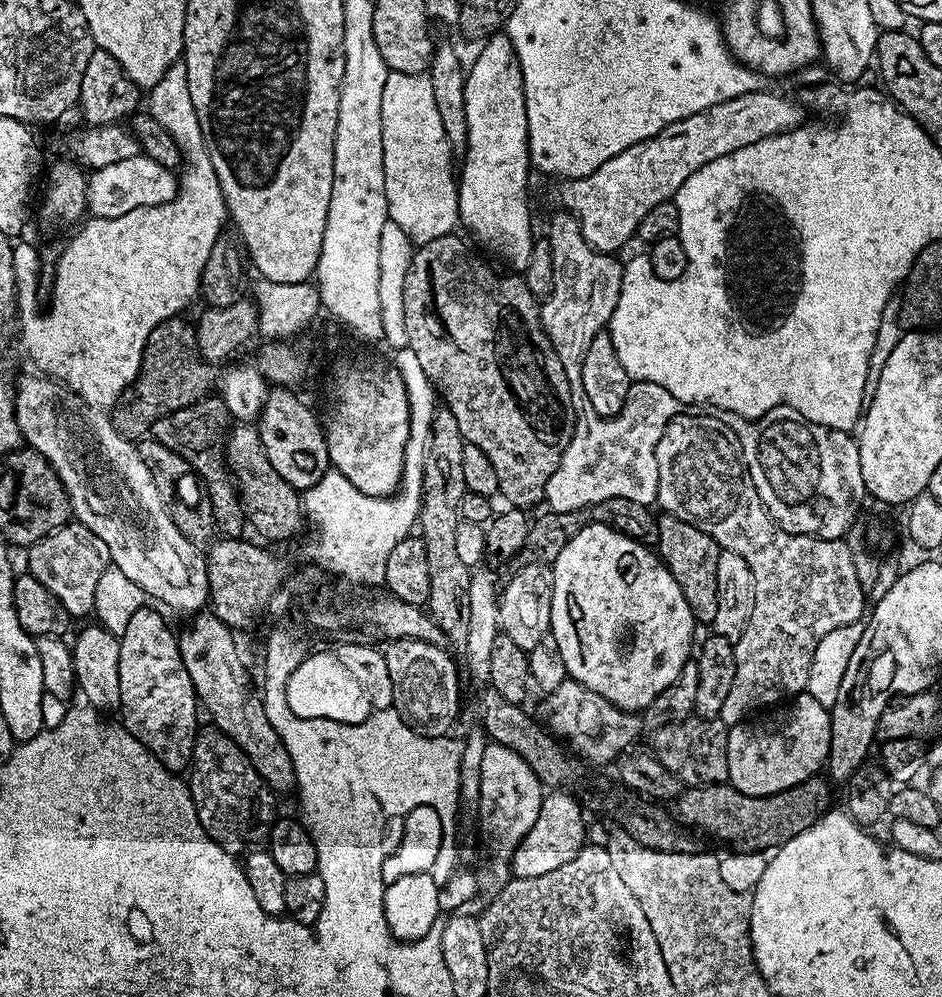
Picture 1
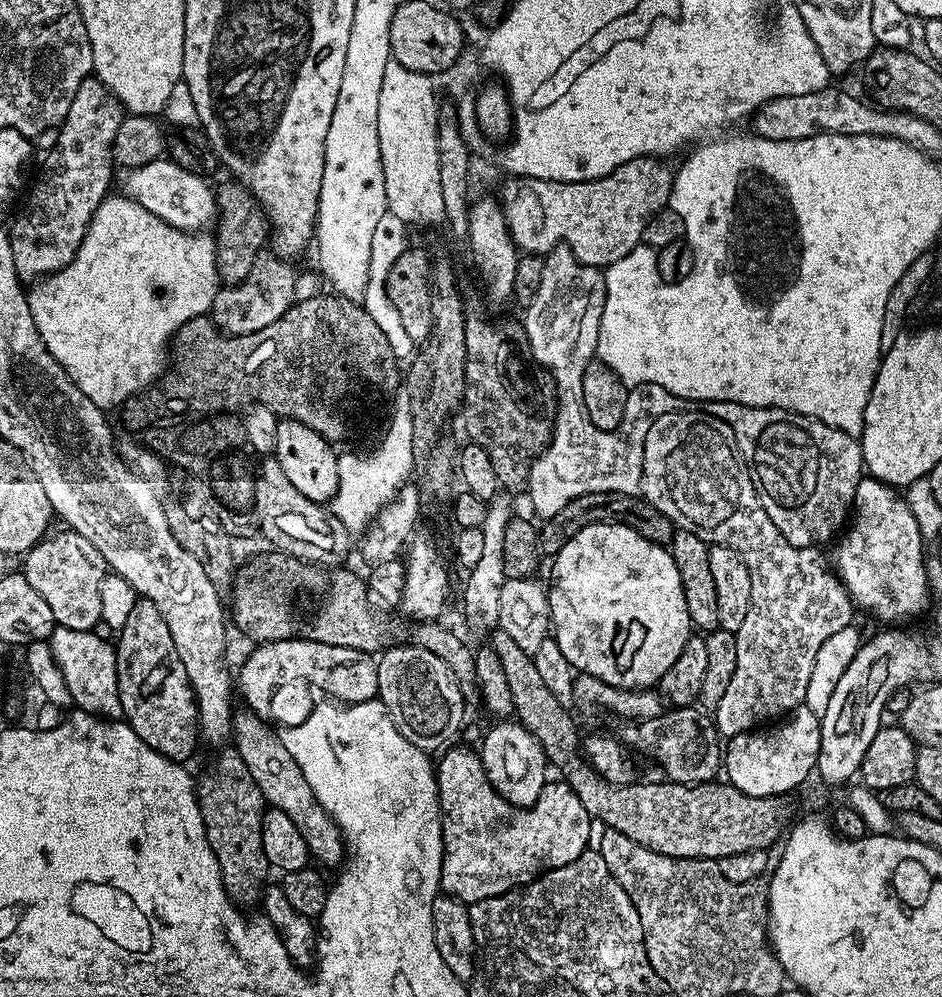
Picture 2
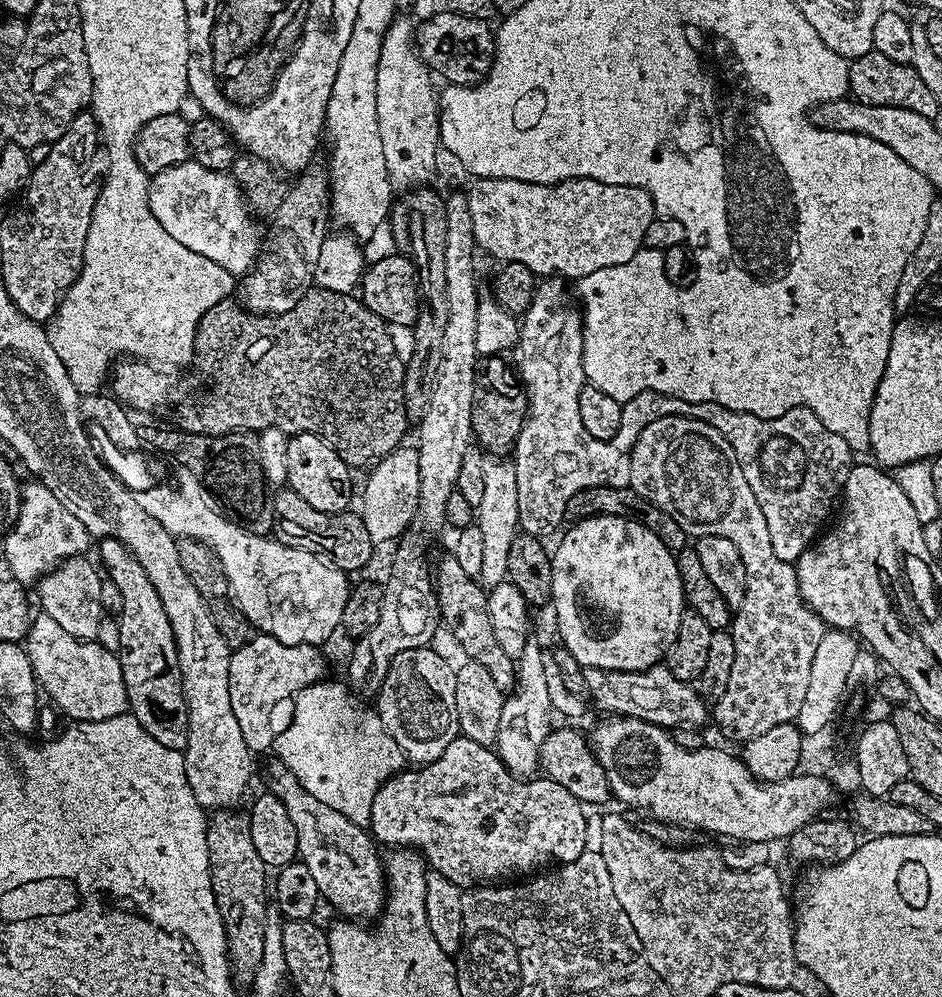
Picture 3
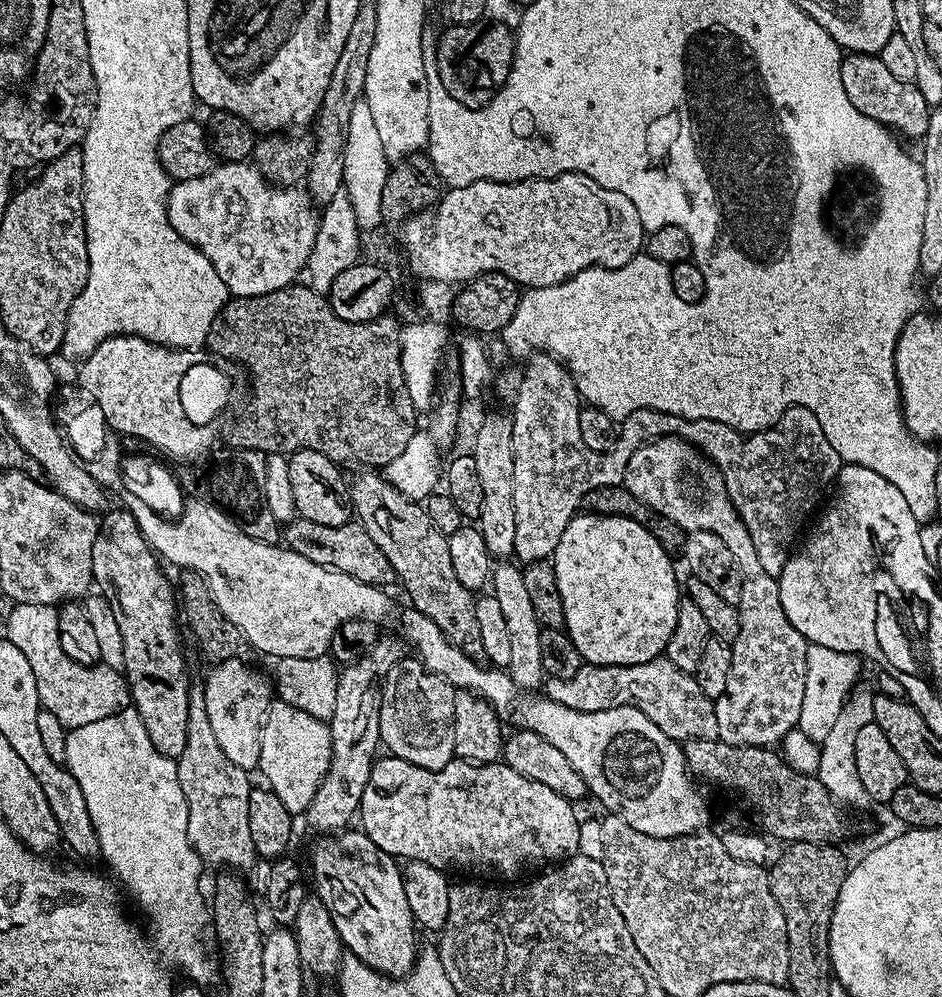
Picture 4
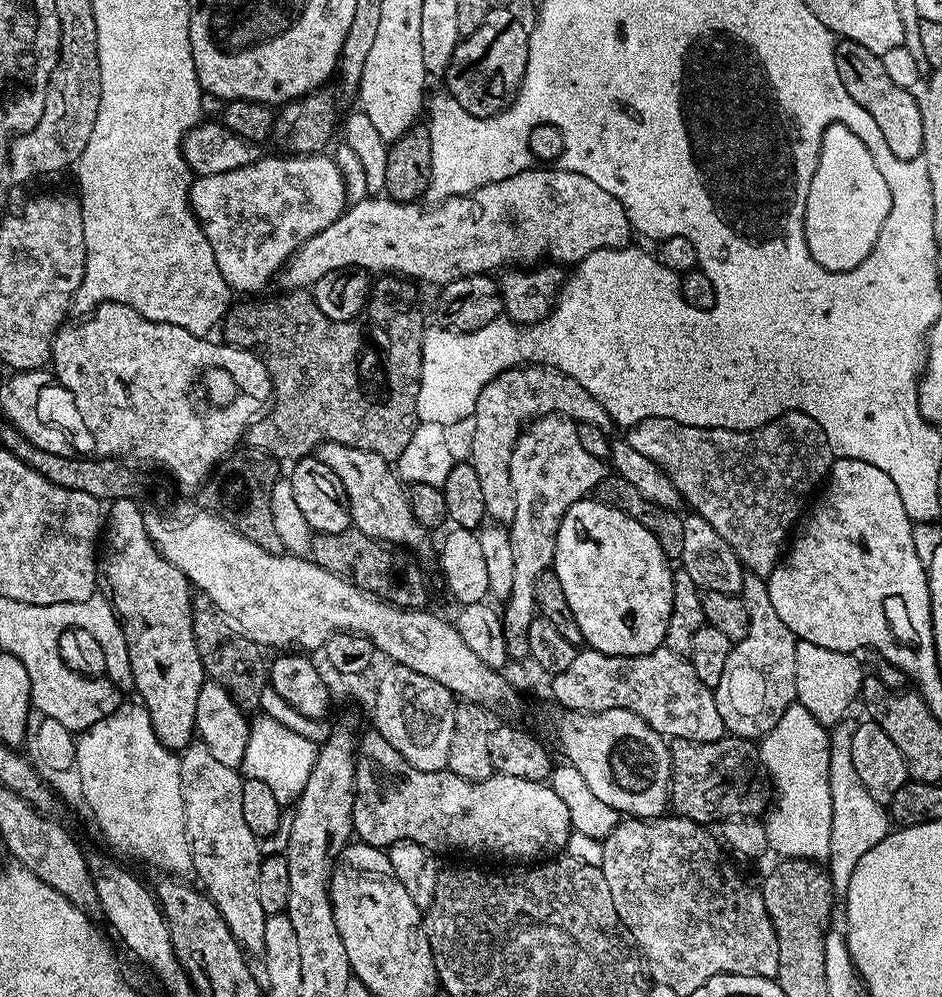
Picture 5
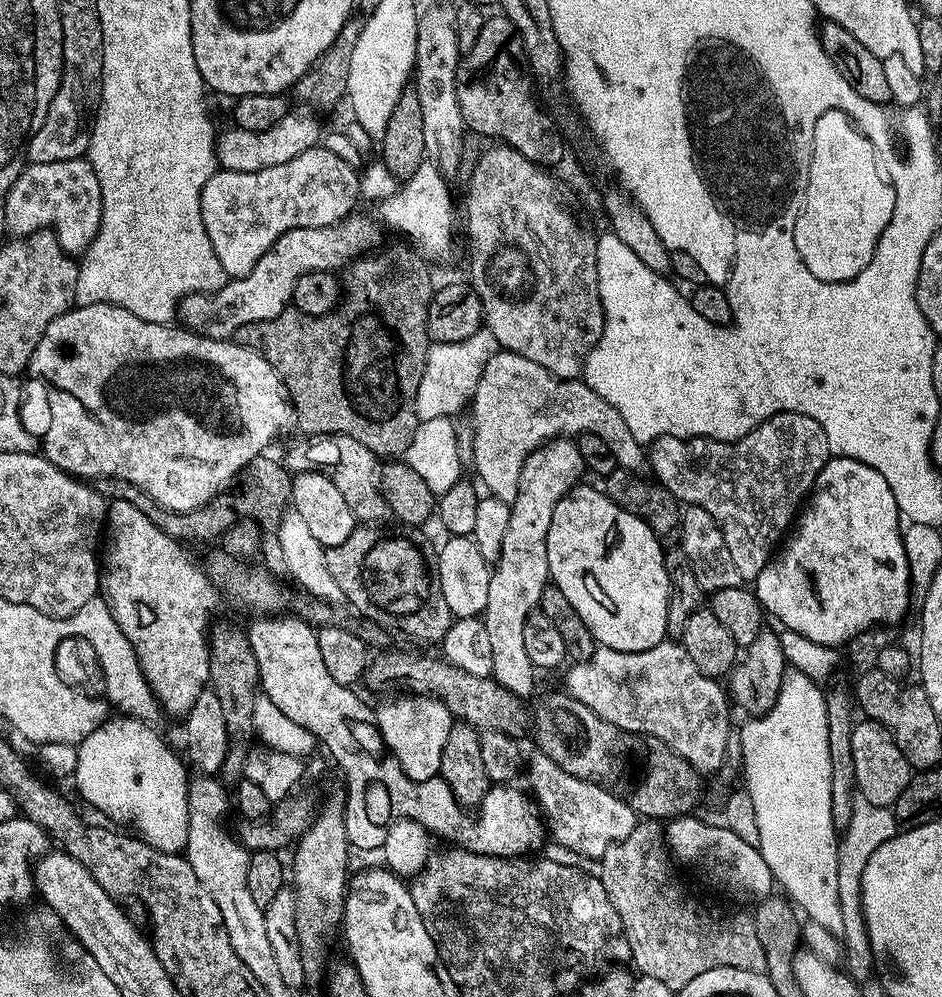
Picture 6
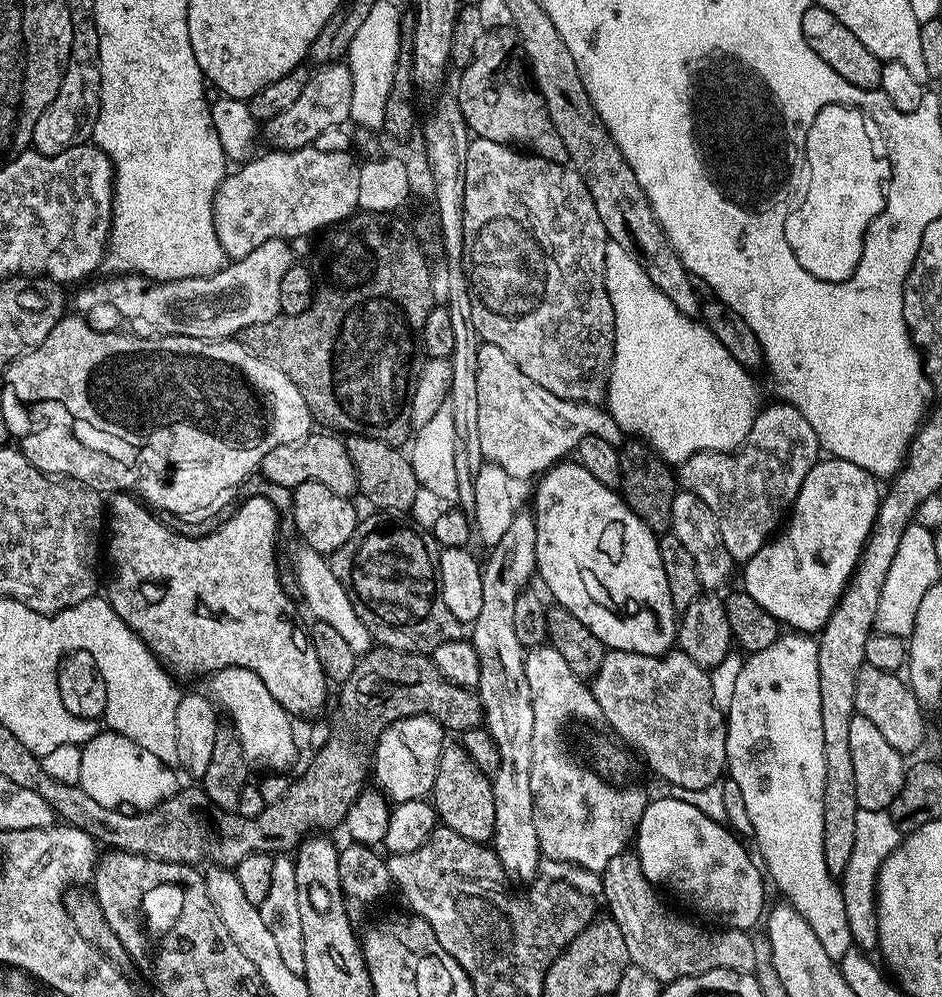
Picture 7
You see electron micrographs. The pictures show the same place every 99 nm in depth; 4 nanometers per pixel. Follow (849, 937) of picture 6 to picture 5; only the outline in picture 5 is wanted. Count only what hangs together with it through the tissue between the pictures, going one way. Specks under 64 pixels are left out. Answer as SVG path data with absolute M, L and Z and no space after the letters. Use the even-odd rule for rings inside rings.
M845 718L835 725L830 732L830 806L832 821L830 822L830 854L826 861L826 871L832 879L832 890L837 897L847 897L850 878L854 874L854 866L862 858L862 854L874 850L882 838L890 831L890 812L885 805L874 802L862 786L862 778L858 778L858 770L854 770L854 730L857 721Z

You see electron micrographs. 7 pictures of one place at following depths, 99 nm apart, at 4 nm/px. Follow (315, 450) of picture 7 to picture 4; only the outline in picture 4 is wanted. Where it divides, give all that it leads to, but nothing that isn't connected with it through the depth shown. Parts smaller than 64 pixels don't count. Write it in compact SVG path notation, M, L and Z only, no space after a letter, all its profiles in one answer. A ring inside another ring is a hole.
M360 470L356 477L351 477L350 491L352 493L352 511L355 519L374 538L374 542L386 554L393 573L404 583L408 591L411 607L416 608L426 618L430 618L440 630L444 637L454 646L458 646L465 654L473 658L483 653L482 642L478 632L478 614L476 613L477 597L474 592L458 580L454 574L453 563L450 558L450 546L448 537L443 536L434 526L427 507L423 503L406 498L406 494L399 492L390 481L385 480L383 475L376 470Z

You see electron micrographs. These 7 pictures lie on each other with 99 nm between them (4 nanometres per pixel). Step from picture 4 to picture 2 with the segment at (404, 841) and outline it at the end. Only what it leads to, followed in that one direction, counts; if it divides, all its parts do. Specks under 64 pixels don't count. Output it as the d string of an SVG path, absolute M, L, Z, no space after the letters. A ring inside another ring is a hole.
M451 748L443 753L445 756L440 764L438 760L435 765L436 793L440 796L440 825L444 835L444 857L440 871L443 895L455 896L463 904L471 906L486 898L506 894L511 888L531 884L552 868L566 866L583 852L589 851L588 839L592 836L594 821L567 782L549 782L529 807L515 808L492 791L490 778L486 778L486 770L473 749L471 752L468 748Z

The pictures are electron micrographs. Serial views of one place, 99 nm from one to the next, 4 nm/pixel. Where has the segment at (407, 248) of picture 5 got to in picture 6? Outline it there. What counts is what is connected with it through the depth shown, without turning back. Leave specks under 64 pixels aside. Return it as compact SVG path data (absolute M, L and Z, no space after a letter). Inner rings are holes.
M353 214L344 217L336 224L328 224L325 228L295 228L282 234L274 242L272 249L266 254L262 254L262 258L258 260L254 270L250 270L250 274L229 279L228 283L223 284L216 292L191 292L185 300L180 302L179 323L189 332L196 332L200 336L209 336L211 340L227 340L235 337L236 331L250 322L278 318L278 314L285 312L291 305L294 286L298 286L298 278L302 278L302 274L340 270L344 263L347 265L349 262L355 262L381 247L381 225L372 216L371 218Z

